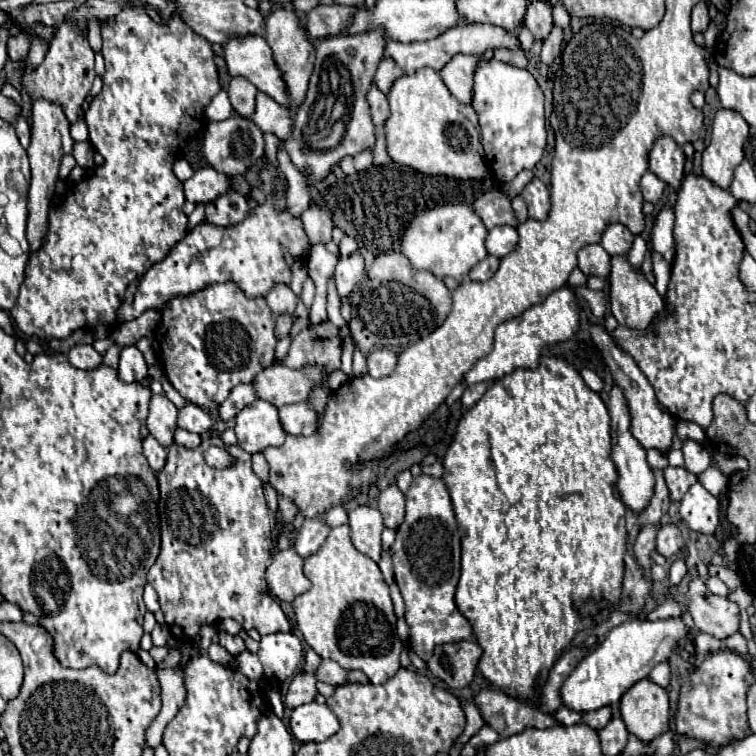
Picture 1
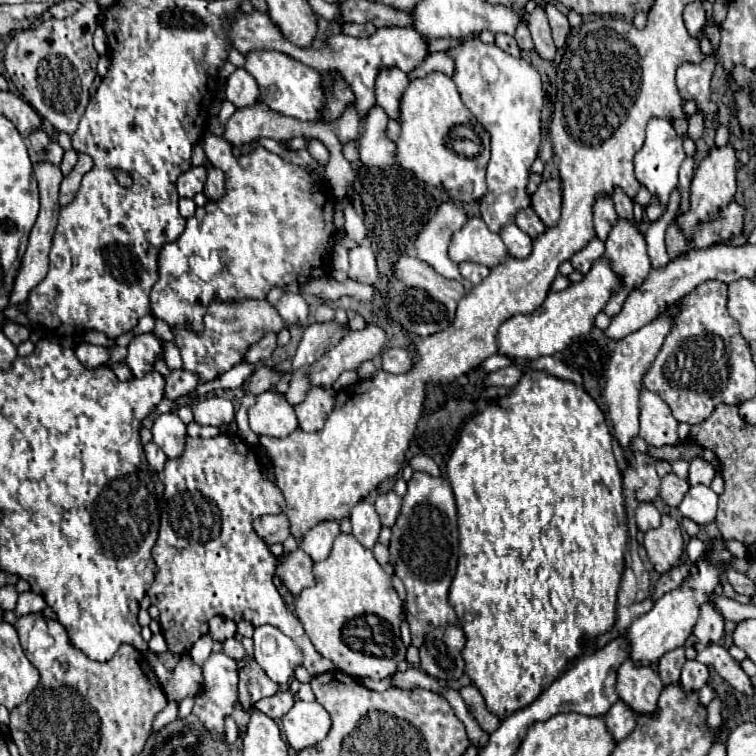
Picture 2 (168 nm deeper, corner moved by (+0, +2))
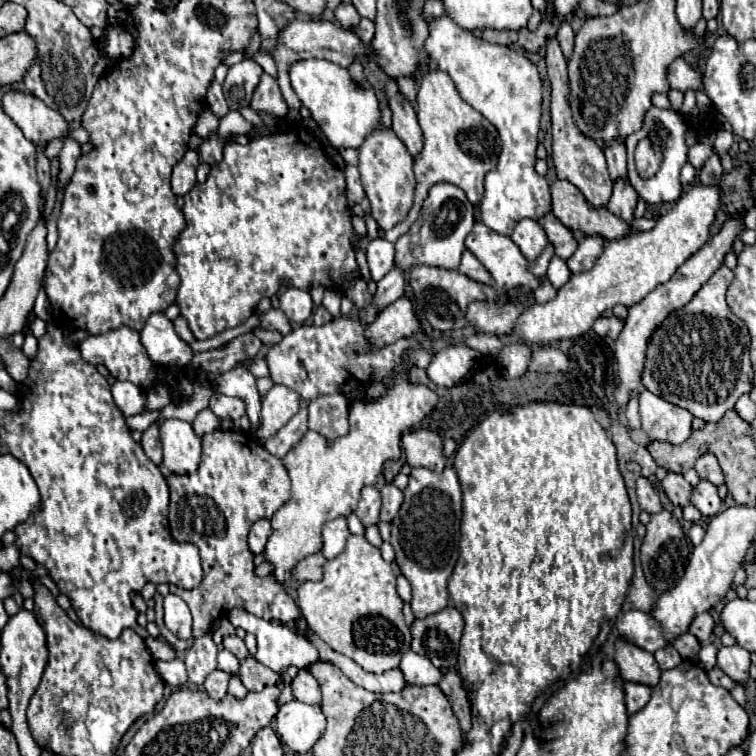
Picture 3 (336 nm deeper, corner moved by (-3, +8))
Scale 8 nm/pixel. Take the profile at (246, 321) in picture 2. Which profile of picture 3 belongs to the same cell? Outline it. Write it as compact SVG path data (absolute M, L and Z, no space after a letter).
M272 308L266 314L260 314L260 328L268 328L268 330L276 330L282 336L286 336L292 328L288 318L284 316L284 312L280 308Z

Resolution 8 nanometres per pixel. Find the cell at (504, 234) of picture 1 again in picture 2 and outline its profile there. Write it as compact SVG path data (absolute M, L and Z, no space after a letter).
M507 224L499 230L499 236L507 248L507 252L513 256L513 258L525 258L529 256L531 252L531 238L521 232L515 224Z

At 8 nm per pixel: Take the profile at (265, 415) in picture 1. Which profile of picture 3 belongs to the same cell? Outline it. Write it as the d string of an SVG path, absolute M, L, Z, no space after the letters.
M274 384L262 400L262 424L256 430L256 438L266 442L272 434L276 434L300 410L300 400L302 396L296 390Z

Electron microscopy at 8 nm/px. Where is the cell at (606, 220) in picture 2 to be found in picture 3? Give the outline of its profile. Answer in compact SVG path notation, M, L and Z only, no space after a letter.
M548 38L548 44L546 44L546 66L548 66L548 78L552 82L550 114L552 114L552 158L554 158L554 166L556 166L556 176L558 176L558 180L572 182L584 194L584 198L590 204L606 206L610 196L612 196L612 178L608 176L604 152L596 146L596 142L592 138L584 136L576 128L576 122L572 120L566 58L564 58L556 38Z

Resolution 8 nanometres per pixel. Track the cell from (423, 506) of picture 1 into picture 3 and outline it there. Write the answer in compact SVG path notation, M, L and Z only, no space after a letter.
M412 468L410 482L404 490L404 502L400 512L392 520L392 546L396 552L396 562L410 582L412 588L412 610L416 618L426 618L448 606L448 578L458 560L458 542L460 542L460 518L462 518L462 490L454 468L444 468L442 474L436 474L428 468Z

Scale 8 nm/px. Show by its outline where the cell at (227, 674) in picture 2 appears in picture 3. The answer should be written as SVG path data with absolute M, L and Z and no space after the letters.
M220 650L220 652L218 652L218 668L220 668L220 670L236 672L236 670L240 668L240 662L238 662L238 658L236 658L232 652Z

